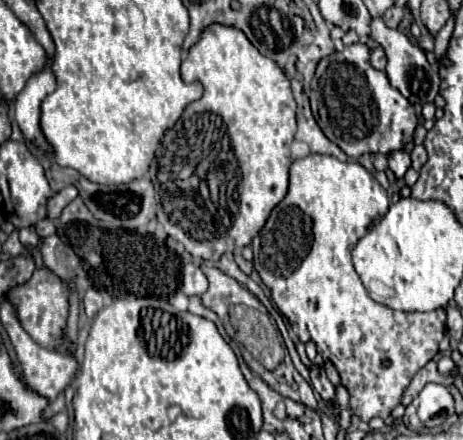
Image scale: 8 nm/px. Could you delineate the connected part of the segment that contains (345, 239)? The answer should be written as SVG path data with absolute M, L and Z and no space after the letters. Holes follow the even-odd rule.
M308 155L304 159L296 159L292 161L292 167L290 167L290 189L288 189L288 195L274 207L274 211L270 213L266 225L262 227L262 231L258 233L258 239L260 239L260 245L254 245L252 241L252 251L254 251L254 267L262 279L262 283L270 289L272 293L272 301L276 303L276 307L280 309L280 313L288 319L292 331L296 333L296 337L302 341L302 343L308 343L308 341L314 341L316 343L316 349L318 353L332 361L334 367L338 369L340 373L340 379L342 379L342 385L348 389L350 393L350 407L352 407L352 413L358 415L362 421L370 421L372 417L380 417L380 419L386 419L392 409L400 403L402 399L402 391L408 387L410 379L414 377L414 373L418 369L422 369L436 353L438 353L438 343L442 341L444 333L446 333L446 311L444 309L436 309L436 311L430 311L430 313L402 313L402 311L394 311L386 305L380 305L376 301L372 301L352 265L352 257L350 257L350 251L352 247L358 243L360 237L364 237L364 233L368 231L368 227L382 219L386 215L390 207L390 199L388 199L388 193L386 189L376 181L376 177L364 169L360 163L356 161L338 161L336 157L330 157L330 155ZM384 359L390 359L390 367L382 367L382 361Z

